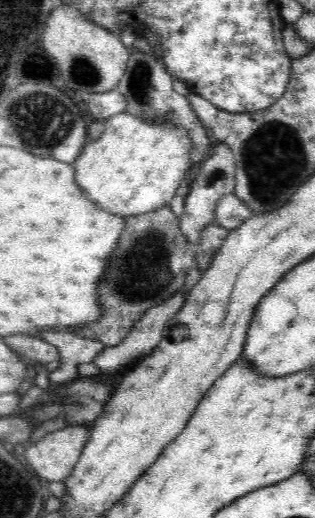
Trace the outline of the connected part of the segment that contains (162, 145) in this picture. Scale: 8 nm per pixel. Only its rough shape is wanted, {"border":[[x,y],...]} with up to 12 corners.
{"border":[[127,112],[72,165],[115,215],[169,206],[189,169],[185,128]]}

